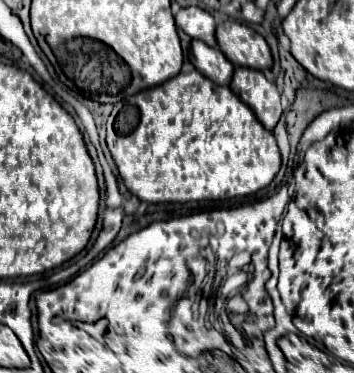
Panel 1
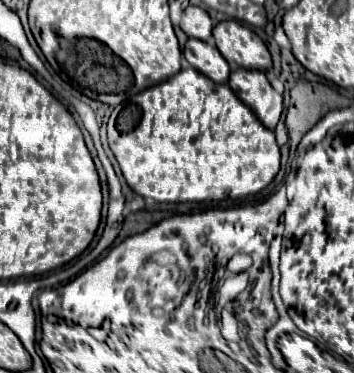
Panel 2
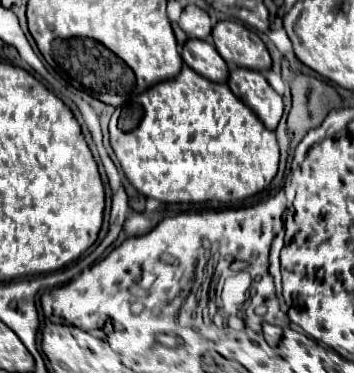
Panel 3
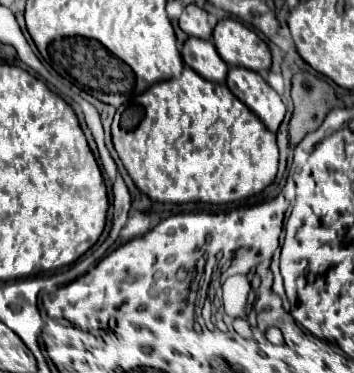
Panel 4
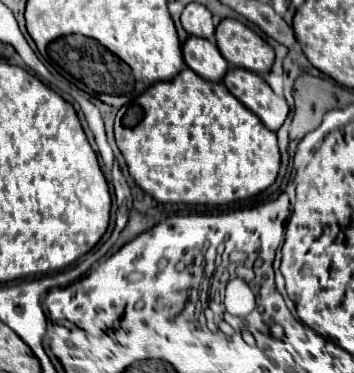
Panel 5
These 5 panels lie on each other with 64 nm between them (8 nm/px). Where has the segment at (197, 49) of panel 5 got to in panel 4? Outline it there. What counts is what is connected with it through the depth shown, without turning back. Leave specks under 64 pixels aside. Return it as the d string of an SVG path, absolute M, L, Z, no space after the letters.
M188 38L182 46L182 60L200 76L210 82L224 82L228 74L226 62L218 56L216 48L208 40Z

